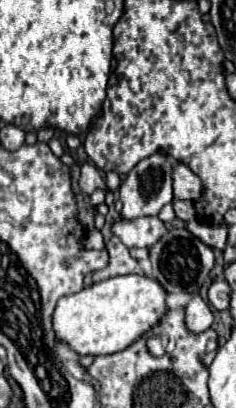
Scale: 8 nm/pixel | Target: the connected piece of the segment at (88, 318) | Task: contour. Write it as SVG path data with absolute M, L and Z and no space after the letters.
M145 275L109 277L71 297L61 297L53 313L57 339L67 341L79 355L109 355L127 349L167 313L167 291Z

